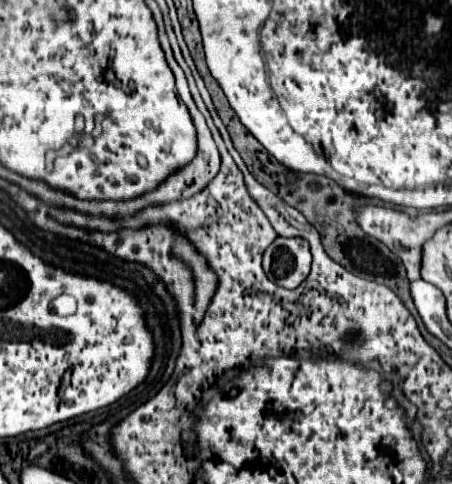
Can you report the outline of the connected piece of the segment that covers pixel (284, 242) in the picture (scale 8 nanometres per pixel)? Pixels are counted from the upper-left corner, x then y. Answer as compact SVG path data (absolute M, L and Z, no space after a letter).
M277 237L263 255L263 269L267 277L285 287L299 287L311 271L311 251L305 239Z

